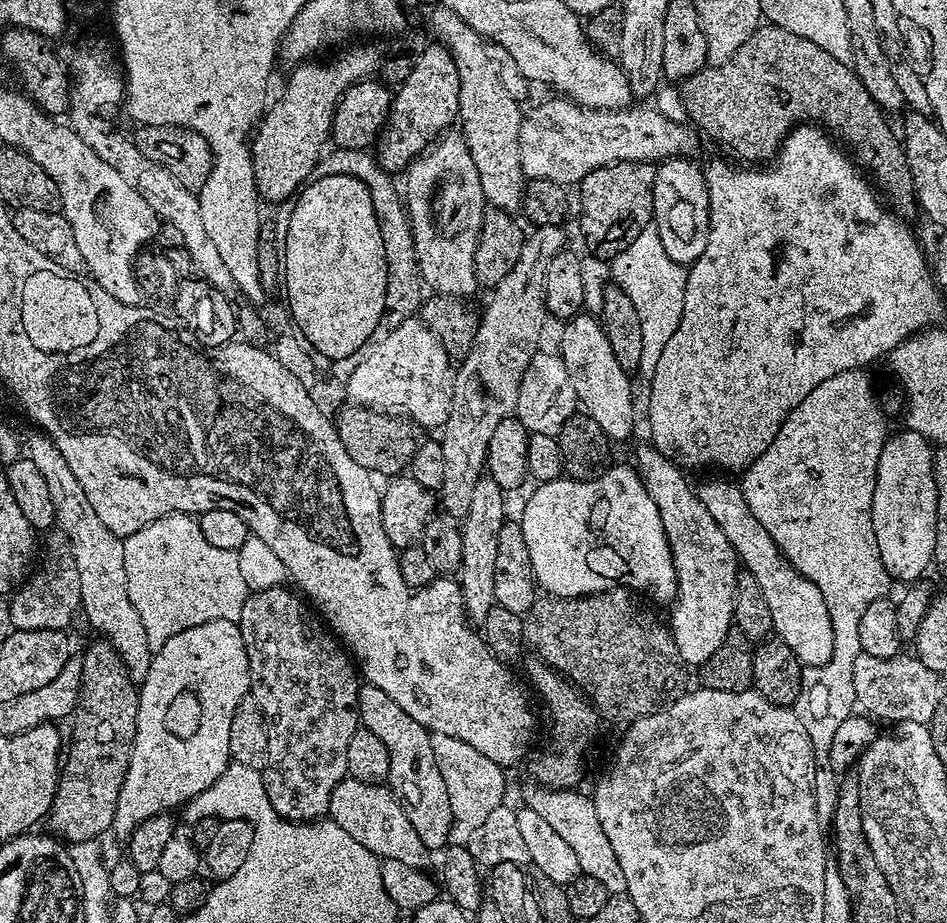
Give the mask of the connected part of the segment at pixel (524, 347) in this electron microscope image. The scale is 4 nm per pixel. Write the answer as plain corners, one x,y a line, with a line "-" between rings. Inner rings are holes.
542,224
533,231
536,232
533,236
531,233
525,239
522,255
518,257
518,262
514,262
514,270
510,270
510,274
506,274
506,278
502,278
502,282
491,289
489,296
492,297
484,312
482,308
474,342
462,358
461,364
464,365
455,369
452,409
439,433
441,436
438,436
443,459
442,486
438,489
438,498
442,508
449,512
445,512
449,517
462,518
470,510
470,494
474,494
474,486
478,486
481,476
486,472
490,438
498,422
515,413
518,390
522,386
526,366
530,366
534,354
541,347
540,335
544,332
544,323
550,320
546,306
546,266
550,266
550,258
554,258
554,254
565,251
562,229
560,224

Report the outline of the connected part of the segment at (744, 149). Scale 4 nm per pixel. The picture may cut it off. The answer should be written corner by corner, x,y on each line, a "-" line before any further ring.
761,23
754,34
750,34
750,38
738,46
730,62
722,62
722,66
717,68
704,67
698,74
687,77
686,82
679,85
679,90
689,121
703,135
705,132
721,140
726,147
733,148
744,159
741,161
771,161
793,128
807,123
815,124
842,142
843,147
870,177
871,183
882,193
891,211
904,218
908,218
912,211
917,211
914,178
910,178
910,166
906,166
904,146
901,137
897,133
895,136
891,126
884,121
885,111
874,102
874,98
870,98
855,70
826,54
822,46
814,46
810,38
798,38
798,34
790,34
790,30
779,28
776,24

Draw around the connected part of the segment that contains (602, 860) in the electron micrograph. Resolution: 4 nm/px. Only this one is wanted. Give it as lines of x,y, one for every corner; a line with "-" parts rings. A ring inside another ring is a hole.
528,782
524,788
523,807
534,810
545,819
554,831
566,838
570,850
578,857
578,866
583,875
602,882
612,896
623,896
628,891
626,877
622,875
622,865
618,863
618,854
614,854
614,846
610,846
610,838
606,838
606,830
602,830
602,822
598,822
598,810
594,810
591,795
580,793
580,790
566,788
545,788
544,785

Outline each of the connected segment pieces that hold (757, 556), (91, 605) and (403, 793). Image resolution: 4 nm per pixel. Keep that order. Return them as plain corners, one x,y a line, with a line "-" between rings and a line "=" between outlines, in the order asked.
716,476
713,480
697,483
695,489
696,497
702,502
702,506
706,506
706,510
710,510
710,518
714,518
714,522
718,522
718,528
722,530
722,534
726,534
727,540
734,547
739,563
745,571
751,574
753,585
762,591
766,606
770,609
775,637
791,648
803,667
820,668
825,665
833,653
834,636
822,592
785,559
778,550
777,544
770,538
770,534
766,534
766,526
762,526
758,522
758,518
754,518
754,514
750,514
750,506
746,506
743,487
737,481
735,484
732,480
723,480
722,477
=
39,430
23,433
22,452
34,466
38,466
42,473
42,479
46,482
46,487
50,490
50,502
54,502
54,514
59,531
67,532
68,541
74,550
74,562
78,562
78,586
80,587
80,607
83,619
88,619
88,624
92,628
97,628
99,635
118,650
118,658
126,666
128,676
136,685
141,685
150,670
150,662
154,655
154,649
150,642
146,642
146,626
142,626
142,618
138,618
138,610
134,610
134,602
130,602
130,594
126,590
126,558
124,557
124,541
119,536
115,536
110,530
106,530
106,525
102,523
102,518
94,514
94,506
90,506
90,498
86,498
86,490
82,490
82,485
78,478
74,478
70,466
66,466
66,458
58,451
58,446
46,433
=
367,682
361,683
358,706
362,727
378,734
390,754
387,783
395,792
396,799
404,805
410,826
414,826
418,838
422,838
429,850
443,848
449,843
451,836
448,835
454,829
454,821
446,782
442,782
442,770
438,770
438,762
434,762
434,746
428,729
414,722
414,718
410,718
410,714
390,698
390,694

